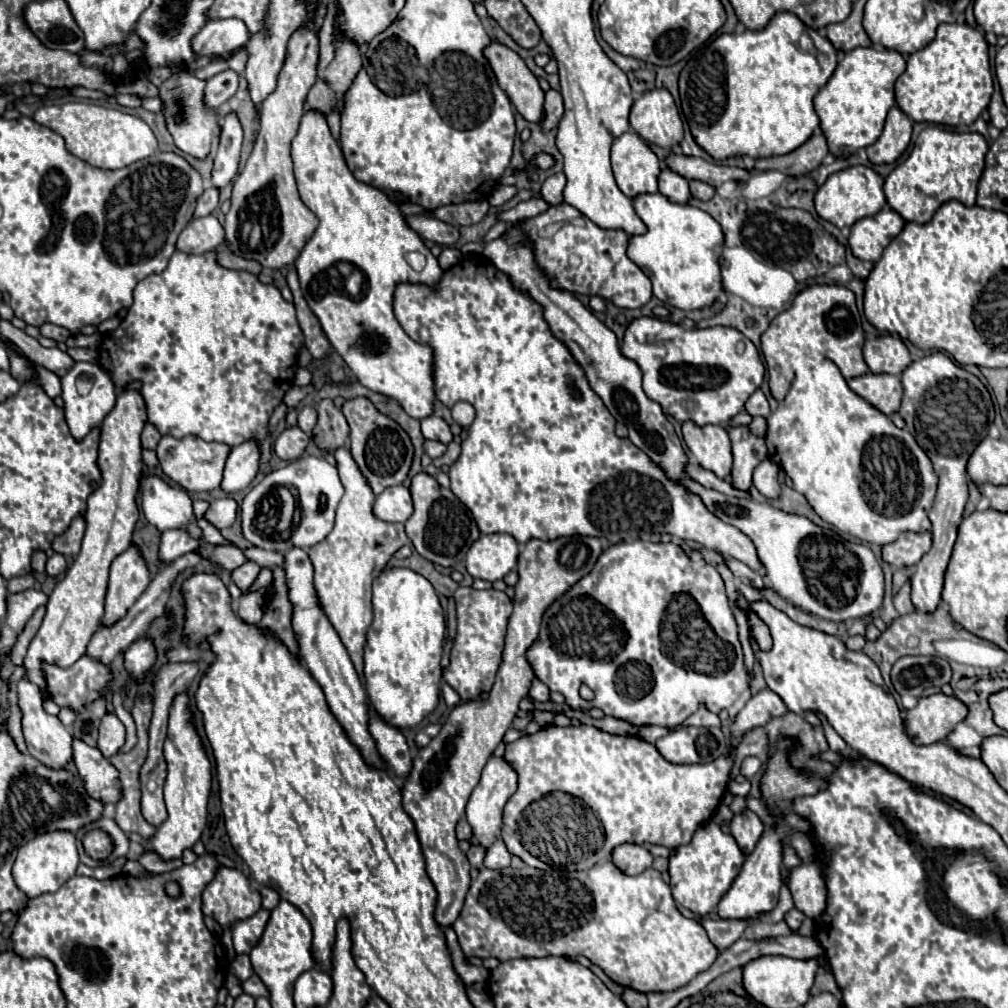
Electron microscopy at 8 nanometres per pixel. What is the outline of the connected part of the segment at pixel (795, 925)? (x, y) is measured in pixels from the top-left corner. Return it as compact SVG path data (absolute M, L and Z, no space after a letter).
M795 907L788 911L784 916L784 921L793 933L797 933L797 931L799 931L799 925L801 925L801 921L803 921L803 919L805 919L805 915L803 915L801 911L797 911Z

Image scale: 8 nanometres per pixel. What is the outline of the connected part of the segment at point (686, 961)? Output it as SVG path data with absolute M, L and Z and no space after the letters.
M611 861L587 871L541 871L531 867L523 867L521 871L481 869L469 887L453 929L465 957L497 957L499 961L509 961L519 957L583 955L601 967L617 985L631 987L641 993L667 993L685 987L695 975L707 971L719 955L707 931L693 919L679 913L671 897L671 889L661 879L659 871L645 869L643 873L631 877L621 873Z

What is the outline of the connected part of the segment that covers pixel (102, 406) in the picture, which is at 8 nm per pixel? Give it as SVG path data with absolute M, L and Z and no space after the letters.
M75 363L69 373L61 379L63 381L63 403L65 403L65 421L71 429L71 435L75 441L81 441L93 427L99 427L103 417L113 409L115 405L115 387L107 371L103 371L97 363Z

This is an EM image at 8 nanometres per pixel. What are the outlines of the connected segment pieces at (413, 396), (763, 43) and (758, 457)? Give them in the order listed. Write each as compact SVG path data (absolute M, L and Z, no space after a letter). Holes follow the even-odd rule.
M309 109L303 115L301 127L293 139L291 157L293 157L293 165L295 165L295 179L297 179L299 195L301 195L303 203L319 217L317 231L307 241L307 245L303 247L301 255L295 261L301 289L303 289L303 295L305 295L311 311L319 317L321 327L323 327L327 339L331 341L333 349L345 359L345 363L349 365L353 375L367 389L397 399L401 403L401 407L415 419L429 417L433 413L433 401L435 401L433 351L427 345L413 341L401 329L401 325L397 323L397 319L393 315L393 291L395 291L397 283L435 285L441 279L443 269L439 267L439 263L431 255L431 251L425 247L423 239L407 225L405 217L401 215L399 207L389 199L389 195L385 191L371 187L367 183L361 183L353 177L353 173L345 165L337 139L331 135L331 131L327 127L327 119L323 113ZM409 251L419 251L425 255L427 265L423 271L413 271L411 265L405 261L405 253L409 253ZM343 265L351 265L361 271L363 281L359 283L361 287L359 287L357 297L351 297L345 289L345 271L341 271ZM363 333L379 333L379 337L383 337L383 341L387 341L387 345L383 345L383 349L379 349L379 353L367 353L367 337L363 337Z
M777 13L769 25L761 31L743 31L741 35L737 33L723 33L717 39L713 39L711 43L707 43L705 47L701 47L697 53L691 55L691 59L687 61L687 65L681 69L679 75L679 97L681 97L681 111L689 123L691 135L695 137L697 145L703 147L713 159L723 161L727 157L735 157L735 155L749 155L753 159L759 157L771 157L771 155L785 155L793 149L797 149L799 145L803 145L803 141L807 141L807 137L811 137L813 129L819 127L819 117L813 109L813 97L817 95L817 91L829 81L829 77L833 75L837 67L837 51L831 41L827 41L827 37L821 37L815 29L807 27L797 15L793 13Z
M743 425L729 429L729 437L733 443L731 485L735 485L735 489L743 489L745 493L749 493L751 473L753 473L755 465L767 459L765 439L751 435L749 429Z

